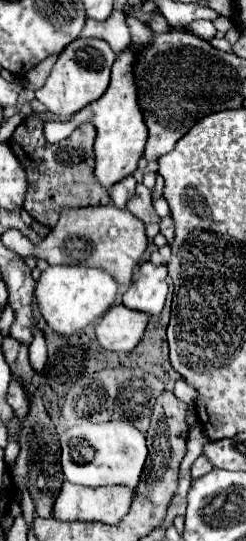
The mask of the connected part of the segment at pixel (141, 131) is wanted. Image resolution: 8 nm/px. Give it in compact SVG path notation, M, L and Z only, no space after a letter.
M129 47L125 53L121 53L113 65L111 73L111 83L109 89L93 103L83 107L79 113L75 113L67 122L50 121L45 123L45 139L49 143L57 143L61 139L66 139L78 126L78 121L88 121L95 125L97 137L95 137L95 179L101 183L101 187L109 189L123 177L131 175L137 169L137 161L143 155L145 141L147 141L147 127L143 123L143 113L137 105L137 91L133 83L133 67L135 55L133 49Z

